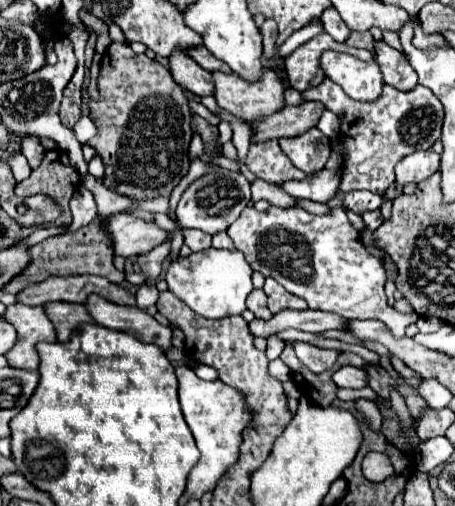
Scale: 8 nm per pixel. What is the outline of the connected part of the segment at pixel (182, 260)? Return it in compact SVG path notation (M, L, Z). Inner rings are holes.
M207 249L191 253L189 257L177 257L169 263L165 281L169 291L175 293L191 311L205 319L225 319L231 315L241 315L245 307L247 295L253 291L251 283L253 269L241 255L241 251L227 249Z

